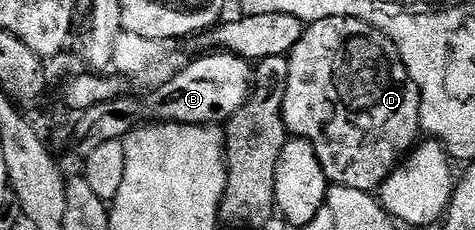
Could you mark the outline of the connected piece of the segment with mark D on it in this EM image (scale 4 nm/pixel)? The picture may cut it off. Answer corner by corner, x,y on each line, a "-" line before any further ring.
334,16
311,23
287,59
284,125
289,135
305,138
314,148
329,183
379,191
422,134
420,89
413,84
406,64
402,64
396,45
381,30
362,20

